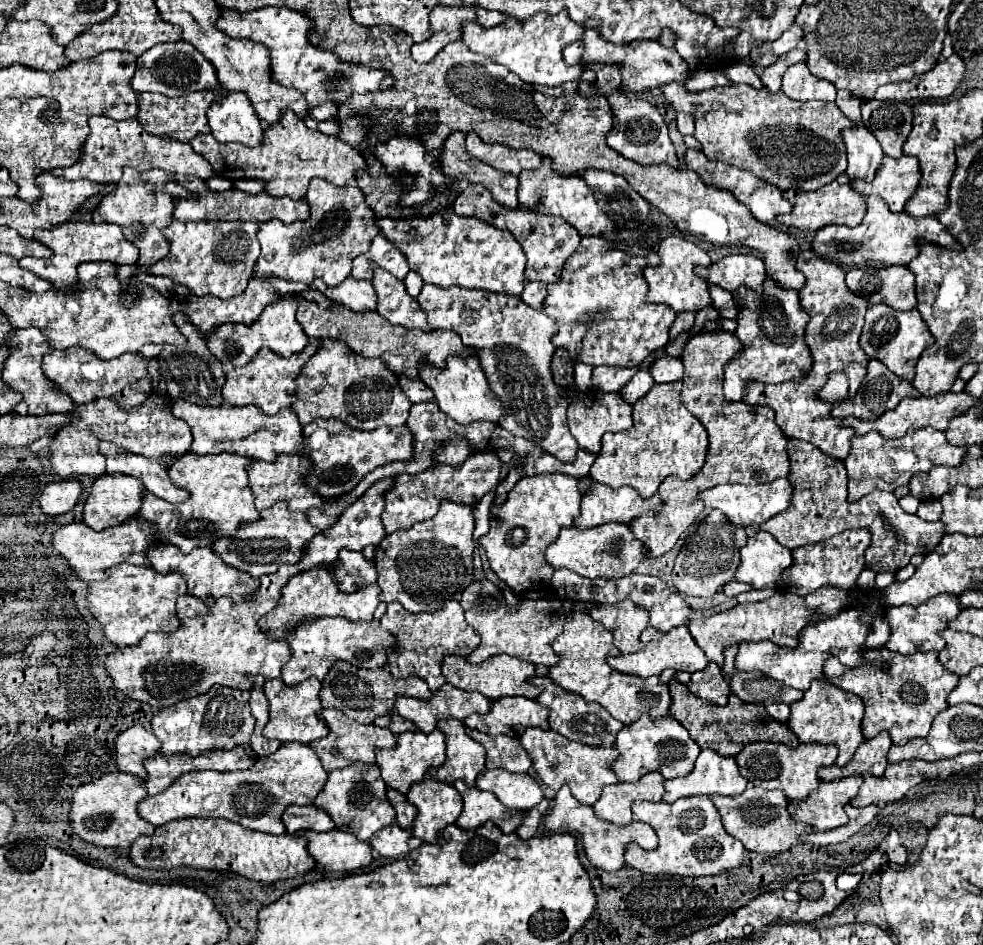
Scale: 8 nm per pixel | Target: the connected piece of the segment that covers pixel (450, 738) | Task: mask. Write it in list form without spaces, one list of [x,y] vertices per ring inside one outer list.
[[[458,719],[440,721],[438,729],[446,735],[446,763],[430,771],[430,777],[448,785],[458,779],[466,785],[476,785],[476,777],[486,769],[484,747],[466,735],[464,723]]]

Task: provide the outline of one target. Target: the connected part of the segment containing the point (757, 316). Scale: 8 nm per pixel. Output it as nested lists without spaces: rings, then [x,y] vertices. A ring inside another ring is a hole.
[[[764,281],[764,291],[754,293],[746,291],[738,297],[740,291],[734,293],[734,299],[740,307],[738,329],[736,335],[744,343],[742,355],[736,355],[724,367],[724,397],[728,401],[742,401],[746,391],[746,383],[782,383],[782,381],[798,381],[810,373],[810,349],[804,341],[804,331],[810,321],[810,315],[802,311],[800,299],[796,291],[782,289],[774,281]]]

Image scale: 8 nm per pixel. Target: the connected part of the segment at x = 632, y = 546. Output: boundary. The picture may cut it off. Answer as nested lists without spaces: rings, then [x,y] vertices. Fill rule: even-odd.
[[[604,523],[592,529],[568,527],[560,531],[560,537],[546,549],[546,559],[554,569],[568,567],[582,577],[602,577],[616,579],[626,577],[636,571],[636,567],[646,559],[646,547],[640,539],[634,537],[628,525],[624,523]]]

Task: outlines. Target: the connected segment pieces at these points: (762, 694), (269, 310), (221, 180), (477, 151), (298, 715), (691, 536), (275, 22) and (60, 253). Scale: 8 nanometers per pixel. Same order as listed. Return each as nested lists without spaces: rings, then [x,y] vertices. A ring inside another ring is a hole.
[[[730,645],[724,651],[723,672],[730,676],[730,687],[736,697],[744,703],[754,705],[770,705],[773,703],[792,704],[802,699],[804,693],[782,683],[774,683],[774,679],[766,679],[760,671],[738,671],[735,656],[738,645]]]
[[[286,297],[286,299],[280,299],[272,305],[268,305],[250,327],[246,327],[242,323],[226,323],[224,327],[218,327],[214,331],[214,335],[210,333],[206,337],[208,349],[222,363],[228,361],[234,367],[244,367],[246,363],[250,363],[250,359],[254,359],[254,355],[262,347],[270,347],[274,353],[284,355],[284,357],[288,357],[292,353],[300,353],[308,345],[308,335],[304,335],[300,323],[296,321],[296,309],[298,309],[296,297]]]
[[[214,175],[214,177],[210,177],[210,179],[206,181],[206,187],[210,187],[210,191],[218,191],[218,193],[222,193],[222,191],[232,189],[232,181],[226,179],[226,177]]]
[[[468,133],[466,147],[480,161],[512,175],[518,175],[524,169],[538,169],[542,165],[542,155],[532,149],[518,151],[500,143],[484,143],[476,133]]]
[[[310,677],[296,687],[288,687],[282,683],[282,679],[268,679],[264,683],[266,697],[270,701],[270,721],[264,727],[266,739],[278,739],[282,743],[300,741],[300,743],[312,743],[316,739],[322,739],[328,733],[328,727],[318,719],[318,711],[322,709],[322,703],[318,699],[322,685],[318,679]]]
[[[710,511],[710,515],[688,533],[676,557],[672,571],[674,587],[684,595],[694,597],[712,597],[714,593],[718,593],[726,583],[734,579],[734,571],[740,563],[740,549],[746,545],[746,539],[746,531],[730,523],[726,515],[722,515],[722,511]]]
[[[266,7],[248,13],[222,11],[222,17],[216,23],[230,37],[246,37],[254,43],[262,43],[272,53],[272,79],[284,87],[294,87],[302,91],[302,81],[312,81],[312,91],[302,91],[308,105],[316,107],[318,103],[344,103],[352,93],[372,93],[378,91],[380,81],[388,71],[374,69],[362,63],[346,63],[338,59],[336,53],[320,49],[308,43],[308,35],[316,29],[312,19],[304,13],[286,9],[286,7]]]
[[[62,223],[54,229],[36,229],[34,239],[44,243],[54,251],[50,259],[36,259],[36,257],[24,257],[20,259],[20,267],[36,273],[38,277],[54,283],[54,287],[64,287],[76,283],[76,267],[82,261],[112,261],[116,265],[134,265],[138,261],[138,249],[124,239],[122,229],[118,225],[110,223]]]

